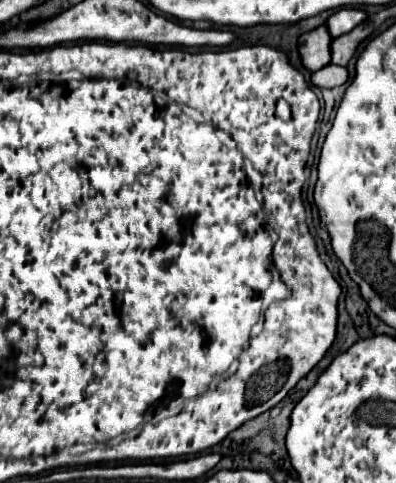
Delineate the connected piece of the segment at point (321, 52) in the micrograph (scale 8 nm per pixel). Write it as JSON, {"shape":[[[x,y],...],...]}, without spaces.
{"shape":[[[319,26],[311,32],[305,32],[299,36],[299,56],[301,64],[309,70],[321,70],[329,64],[329,32],[325,26]]]}

